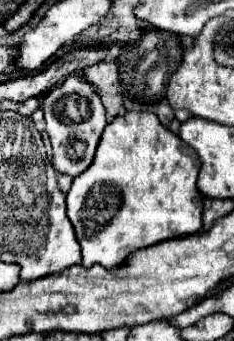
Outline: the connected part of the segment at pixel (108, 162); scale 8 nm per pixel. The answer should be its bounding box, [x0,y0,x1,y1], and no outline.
[67,112,203,268]

